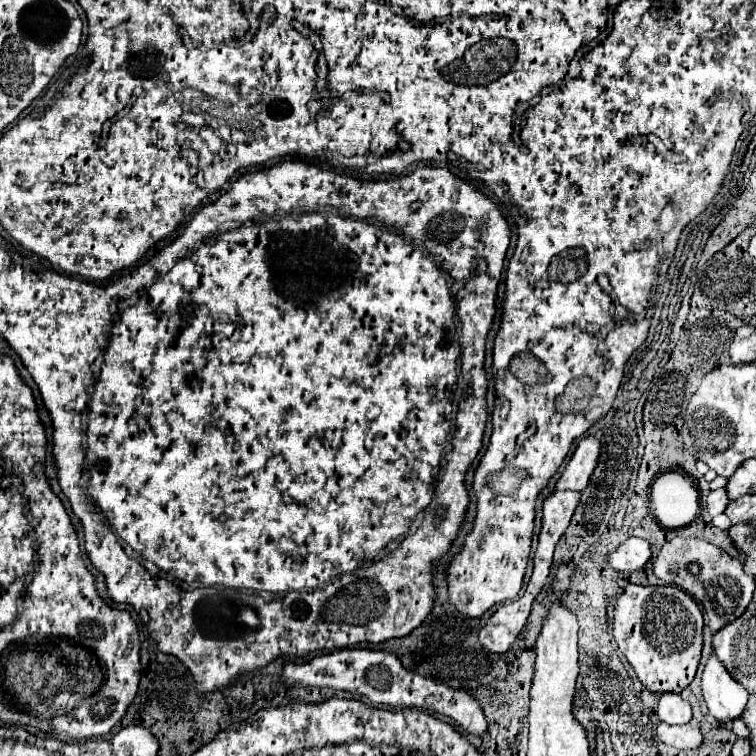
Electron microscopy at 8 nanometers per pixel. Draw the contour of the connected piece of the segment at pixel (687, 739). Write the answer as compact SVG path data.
M659 722L657 726L657 738L663 744L675 746L675 748L683 748L683 750L691 750L701 746L703 736L697 728L693 728L691 724L683 724L683 726L669 726L665 722Z

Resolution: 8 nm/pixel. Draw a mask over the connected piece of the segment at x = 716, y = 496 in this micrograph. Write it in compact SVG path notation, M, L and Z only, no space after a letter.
M725 488L715 490L715 492L709 492L709 496L707 496L707 512L709 512L711 516L717 516L717 514L725 512L727 502L729 502L729 498L727 498Z

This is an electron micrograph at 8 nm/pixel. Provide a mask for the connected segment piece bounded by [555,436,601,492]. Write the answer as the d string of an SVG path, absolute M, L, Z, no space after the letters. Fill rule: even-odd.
M593 436L583 438L577 444L577 448L575 448L571 460L567 462L563 474L555 482L555 488L557 490L577 490L577 492L581 492L587 486L589 476L591 476L591 472L597 464L599 450L601 450L599 440L595 440Z

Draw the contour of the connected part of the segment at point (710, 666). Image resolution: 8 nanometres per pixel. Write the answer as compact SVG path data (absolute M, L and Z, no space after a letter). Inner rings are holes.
M715 654L709 656L701 676L701 690L707 702L709 714L719 722L729 722L741 716L749 694L741 684L729 676L725 664L717 660Z

